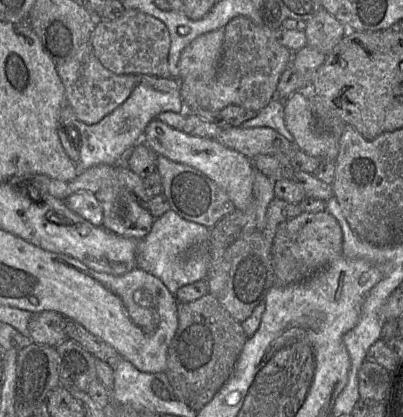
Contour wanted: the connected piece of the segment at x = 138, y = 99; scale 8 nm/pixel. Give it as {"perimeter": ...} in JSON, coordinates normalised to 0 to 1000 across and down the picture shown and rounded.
{"perimeter":[[[342,201],[305,249],[241,297],[216,300],[186,278],[184,297],[199,321],[194,408],[303,391],[305,379],[333,350],[357,341],[360,309],[377,288],[390,285],[404,269],[444,273],[459,261],[447,221],[400,221],[365,201]]]}

